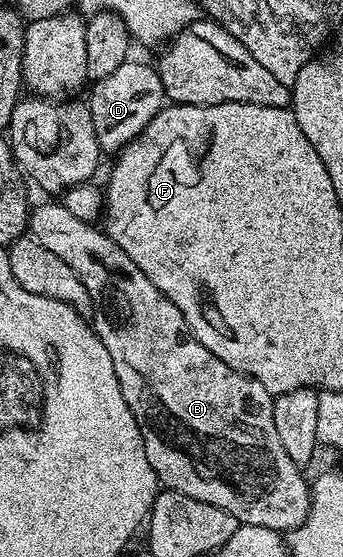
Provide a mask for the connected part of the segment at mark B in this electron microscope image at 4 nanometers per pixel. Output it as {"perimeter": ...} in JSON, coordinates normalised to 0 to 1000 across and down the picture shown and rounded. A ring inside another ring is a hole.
{"perimeter":[[[178,361],[134,363],[146,364],[122,364],[111,373],[102,370],[85,381],[85,420],[96,422],[105,433],[117,433],[117,440],[131,440],[146,452],[163,454],[163,461],[175,461],[222,490],[222,497],[233,497],[245,519],[257,519],[262,551],[268,560],[274,558],[274,573],[268,571],[274,600],[292,605],[292,612],[303,612],[303,627],[315,627],[315,641],[327,641],[350,706],[414,779],[426,837],[449,844],[464,869],[513,885],[536,885],[536,892],[571,892],[571,899],[606,899],[606,907],[630,907],[630,914],[653,914],[653,921],[676,921],[676,928],[688,928],[700,943],[720,946],[758,943],[770,950],[793,950],[813,957],[843,957],[878,943],[904,919],[907,869],[898,860],[892,867],[889,856],[880,855],[889,853],[883,840],[860,835],[851,820],[828,813],[828,799],[816,799],[816,785],[805,777],[805,756],[793,749],[802,711],[790,709],[781,698],[770,698],[770,691],[758,691],[758,684],[746,684],[732,673],[700,670],[653,655],[641,641],[612,637],[606,627],[595,627],[595,619],[583,619],[583,612],[571,612],[571,605],[554,596],[554,585],[536,576],[525,555],[513,555],[513,548],[501,548],[501,540],[490,540],[490,533],[466,519],[455,519],[455,512],[443,512],[431,497],[420,497],[408,476],[397,476],[397,469],[385,469],[385,461],[373,461],[373,454],[362,454],[362,447],[350,447],[350,440],[338,440],[338,433],[327,433],[300,409],[294,415],[294,406],[233,397],[233,390],[210,390],[210,382],[198,382],[198,375]]]}

